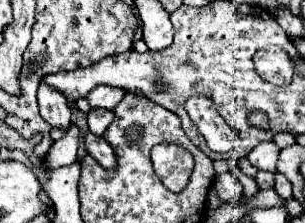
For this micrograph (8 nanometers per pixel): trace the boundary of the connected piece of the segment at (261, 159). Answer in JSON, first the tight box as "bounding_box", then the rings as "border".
{"bounding_box":[247,141,279,171],"border":[[[273,141],[267,143],[259,143],[249,155],[247,159],[257,167],[257,169],[265,169],[265,171],[275,171],[277,167],[277,159],[279,159],[279,147]]]}

